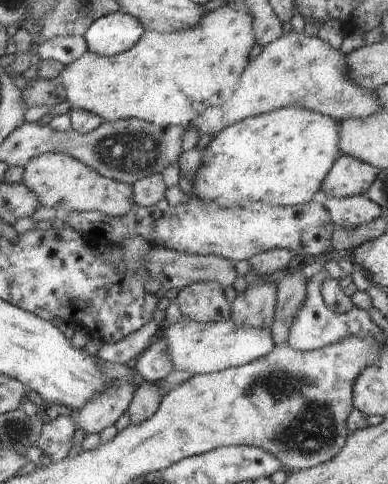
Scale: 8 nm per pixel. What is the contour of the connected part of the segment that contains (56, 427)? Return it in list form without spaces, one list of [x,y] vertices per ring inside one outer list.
[[[59,416],[51,420],[51,423],[44,425],[43,436],[37,446],[51,462],[60,462],[68,458],[68,452],[74,446],[74,434],[76,434],[76,424],[73,420],[72,417]]]

